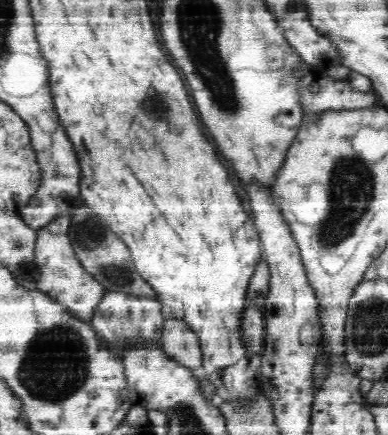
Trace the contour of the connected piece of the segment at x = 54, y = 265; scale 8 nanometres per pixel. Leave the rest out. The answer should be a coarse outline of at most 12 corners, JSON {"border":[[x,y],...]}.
{"border":[[73,209],[37,232],[37,290],[89,322],[106,290],[82,272]]}

